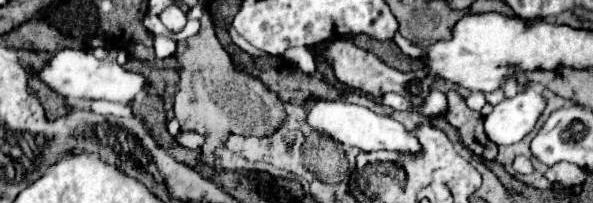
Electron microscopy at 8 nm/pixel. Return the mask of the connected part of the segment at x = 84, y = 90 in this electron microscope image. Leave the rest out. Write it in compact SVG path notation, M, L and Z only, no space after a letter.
M64 49L58 51L52 61L44 65L42 71L38 71L38 77L52 87L56 93L62 97L74 101L74 99L84 99L84 101L96 101L96 99L106 99L106 101L120 101L120 103L132 103L140 91L146 91L150 85L142 73L134 73L124 69L114 55L108 55L106 59L96 59L90 51L84 49Z

